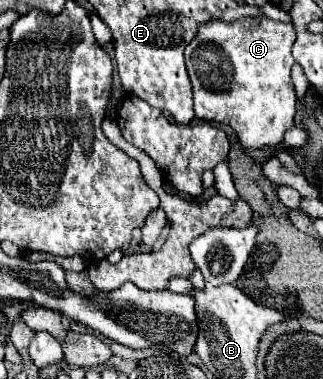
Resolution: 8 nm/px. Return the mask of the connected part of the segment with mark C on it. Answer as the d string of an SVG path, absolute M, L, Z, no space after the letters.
M248 16L234 22L208 20L198 26L196 38L186 46L184 58L188 76L194 90L194 112L200 120L210 120L218 124L228 124L234 128L238 140L246 148L276 146L288 128L294 126L294 84L290 78L290 68L294 58L290 54L296 42L296 30L288 22L272 20L268 16Z

